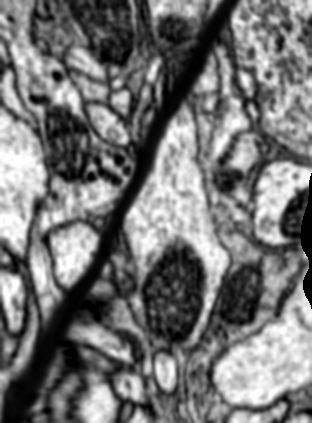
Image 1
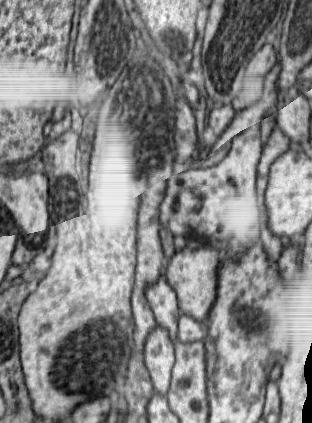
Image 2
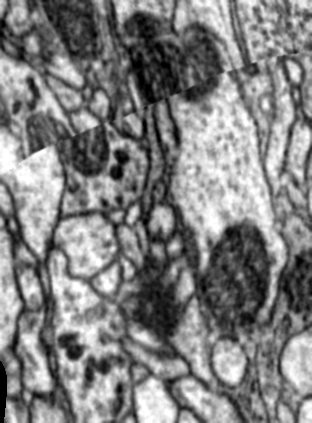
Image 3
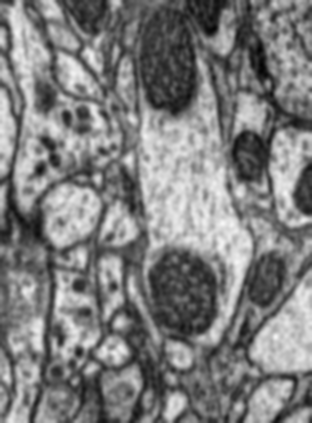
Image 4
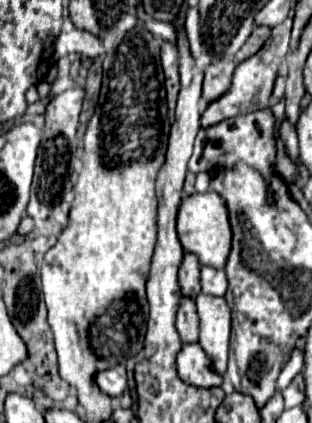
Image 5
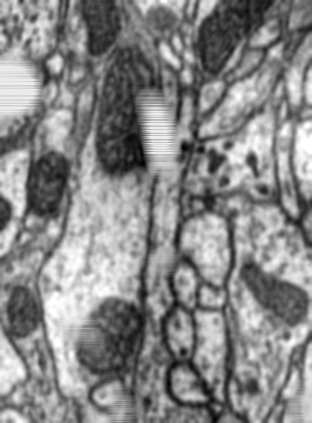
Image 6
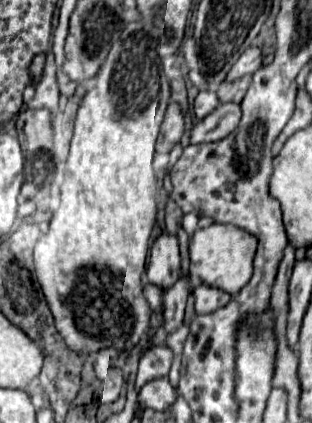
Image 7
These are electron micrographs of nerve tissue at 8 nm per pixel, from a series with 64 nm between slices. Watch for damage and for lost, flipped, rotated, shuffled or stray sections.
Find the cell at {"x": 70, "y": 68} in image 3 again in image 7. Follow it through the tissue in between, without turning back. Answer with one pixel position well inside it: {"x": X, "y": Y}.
{"x": 250, "y": 61}

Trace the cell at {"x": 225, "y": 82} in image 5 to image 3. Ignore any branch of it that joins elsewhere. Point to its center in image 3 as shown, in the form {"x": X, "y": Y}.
{"x": 100, "y": 105}

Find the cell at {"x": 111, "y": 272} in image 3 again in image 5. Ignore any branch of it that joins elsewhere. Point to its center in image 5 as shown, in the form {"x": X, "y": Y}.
{"x": 212, "y": 281}

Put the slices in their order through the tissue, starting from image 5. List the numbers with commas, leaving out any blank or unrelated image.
5, 6, 2, 4, 7, 1, 3

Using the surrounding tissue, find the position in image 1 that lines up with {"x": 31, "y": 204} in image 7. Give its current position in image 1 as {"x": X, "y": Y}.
{"x": 235, "y": 219}

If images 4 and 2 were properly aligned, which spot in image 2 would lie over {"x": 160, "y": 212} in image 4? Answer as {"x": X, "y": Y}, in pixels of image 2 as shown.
{"x": 119, "y": 271}

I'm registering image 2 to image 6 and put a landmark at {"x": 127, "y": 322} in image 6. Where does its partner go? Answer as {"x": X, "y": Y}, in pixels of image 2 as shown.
{"x": 115, "y": 347}

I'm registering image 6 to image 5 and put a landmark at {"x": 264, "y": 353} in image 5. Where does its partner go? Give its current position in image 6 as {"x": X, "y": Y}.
{"x": 261, "y": 371}

